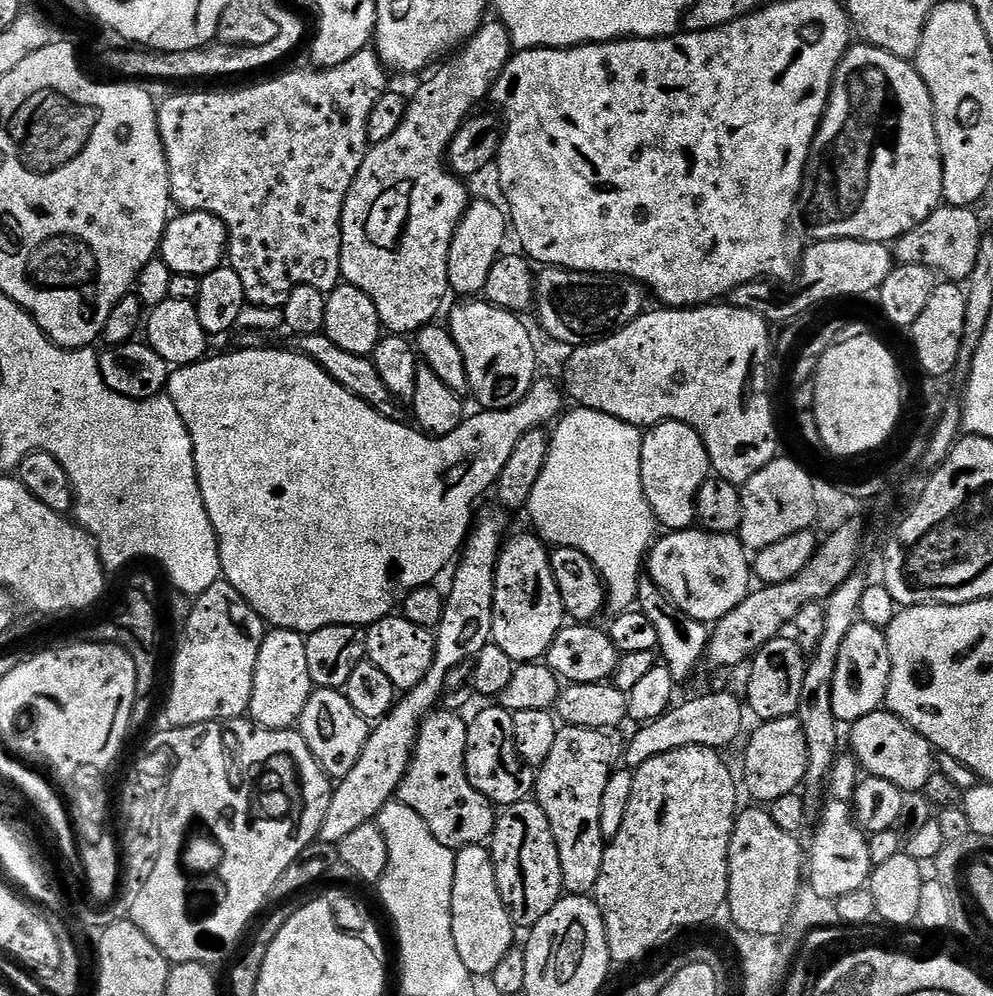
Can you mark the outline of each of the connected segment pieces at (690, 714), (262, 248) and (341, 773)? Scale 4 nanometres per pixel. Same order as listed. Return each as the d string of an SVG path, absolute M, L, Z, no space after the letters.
M708 692L705 696L696 696L693 700L684 700L664 712L658 719L649 724L639 725L636 733L628 740L628 749L624 760L629 769L641 768L650 758L658 754L670 754L683 748L715 748L725 750L740 736L744 728L746 708L732 692Z
M365 50L354 54L354 58L346 58L342 66L333 68L317 68L307 66L301 72L288 72L277 80L268 80L265 84L256 84L253 88L240 88L237 92L184 92L181 96L172 96L165 104L159 105L156 121L160 127L162 146L168 163L170 186L172 187L172 202L180 212L209 212L224 223L228 231L227 263L236 271L238 278L242 278L242 290L248 304L263 308L284 307L291 291L301 284L312 286L322 293L329 293L341 283L340 255L342 254L342 210L346 198L350 194L350 186L358 174L368 153L368 118L370 110L374 110L374 102L382 98L384 92L389 91L389 69L376 55L375 51Z
M316 688L302 710L298 731L329 777L343 778L350 774L354 762L358 762L368 741L370 724L356 713L354 706L350 706L343 691L335 688Z

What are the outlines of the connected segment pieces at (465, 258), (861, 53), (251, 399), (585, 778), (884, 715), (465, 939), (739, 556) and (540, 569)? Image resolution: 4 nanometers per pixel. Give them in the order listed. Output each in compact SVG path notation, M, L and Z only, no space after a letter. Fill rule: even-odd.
M473 199L450 242L448 287L455 295L457 292L460 298L476 298L483 293L486 278L490 278L490 270L501 255L500 247L504 244L504 235L507 232L509 235L510 224L506 219L505 209L497 204L491 204L488 200Z
M853 43L836 67L836 73L832 79L832 89L828 95L828 105L812 143L812 149L808 155L808 165L804 168L804 181L800 187L798 212L799 215L804 215L804 224L808 227L809 234L812 235L811 239L813 241L865 240L879 244L895 242L899 236L906 234L906 230L914 230L914 226L918 226L918 222L926 222L926 218L930 218L932 211L941 207L943 173L944 163L940 153L940 143L936 137L934 106L926 82L922 82L922 78L909 61L898 58L881 48L875 48L872 44Z
M263 346L231 351L221 360L205 358L194 366L181 367L180 376L171 377L170 395L174 406L178 406L178 414L182 414L182 422L192 439L196 477L202 490L206 514L210 514L210 522L218 538L223 579L234 586L238 594L242 594L244 601L258 613L265 625L301 634L322 630L322 626L331 624L367 626L378 622L393 615L398 605L411 592L436 582L444 571L447 573L450 565L459 557L474 523L472 507L475 506L476 499L483 492L493 491L496 480L502 474L502 466L510 462L510 454L514 454L514 446L518 446L518 438L522 438L522 434L526 434L531 428L546 426L552 419L555 421L561 415L560 407L566 404L561 385L557 381L555 384L552 380L537 378L522 402L502 410L477 411L477 416L469 415L461 420L458 430L437 438L425 434L419 427L407 428L406 425L399 424L399 419L384 416L374 410L369 404L362 402L362 398L350 394L350 390L334 382L334 378L330 378L330 374L326 374L326 370L318 366L318 362L301 352L287 352L284 348Z
M569 724L561 727L550 749L550 758L536 772L534 799L546 814L554 842L558 846L558 862L562 866L564 892L573 896L595 893L598 874L602 874L602 858L606 838L602 834L602 794L614 771L612 740L607 731Z
M881 710L858 718L850 726L852 732L851 755L868 776L886 778L894 782L904 793L923 792L934 771L934 749L922 734L918 734L906 722L890 711Z
M472 844L469 848L462 848L456 852L454 886L452 887L452 929L454 930L454 946L458 946L462 963L466 965L466 970L470 970L476 978L491 977L492 972L498 970L498 962L502 962L502 958L506 958L508 951L517 943L518 929L513 924L498 894L492 854L484 844Z
M689 530L687 532L668 532L664 534L664 537L662 536L653 543L646 557L647 575L678 607L686 610L686 614L690 614L690 618L698 618L702 623L711 625L726 614L730 614L730 610L734 610L734 606L738 606L747 598L754 584L754 568L739 535Z
M529 532L513 540L511 537L500 549L496 563L491 643L510 654L517 664L543 661L554 638L566 627L562 594L558 594L554 570L550 570L549 545L539 535Z

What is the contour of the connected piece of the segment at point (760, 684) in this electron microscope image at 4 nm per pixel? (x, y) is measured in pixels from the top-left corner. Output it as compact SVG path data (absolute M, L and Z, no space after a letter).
M781 634L775 636L770 642L766 642L757 650L750 661L748 672L748 700L746 696L746 708L749 713L757 716L757 721L777 720L787 716L795 716L798 710L798 702L802 698L802 681L806 679L808 660L806 653L796 644L791 635Z

